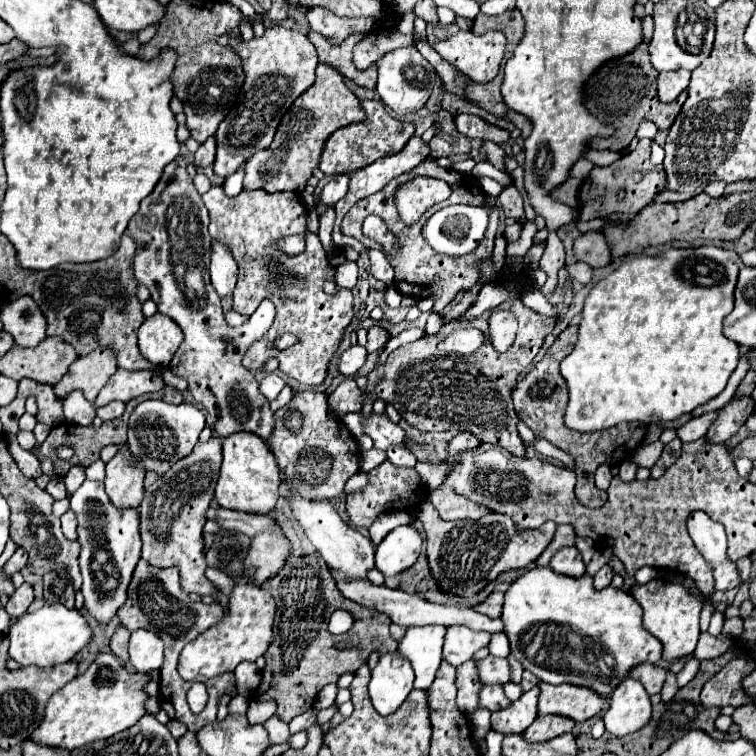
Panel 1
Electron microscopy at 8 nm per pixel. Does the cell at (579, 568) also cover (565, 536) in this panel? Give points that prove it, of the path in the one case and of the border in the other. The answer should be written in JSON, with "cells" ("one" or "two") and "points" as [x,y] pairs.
{"cells":"two","points":[[549,566],[552,556],[554,556],[554,554],[558,550],[561,550],[566,546],[575,545]]}

